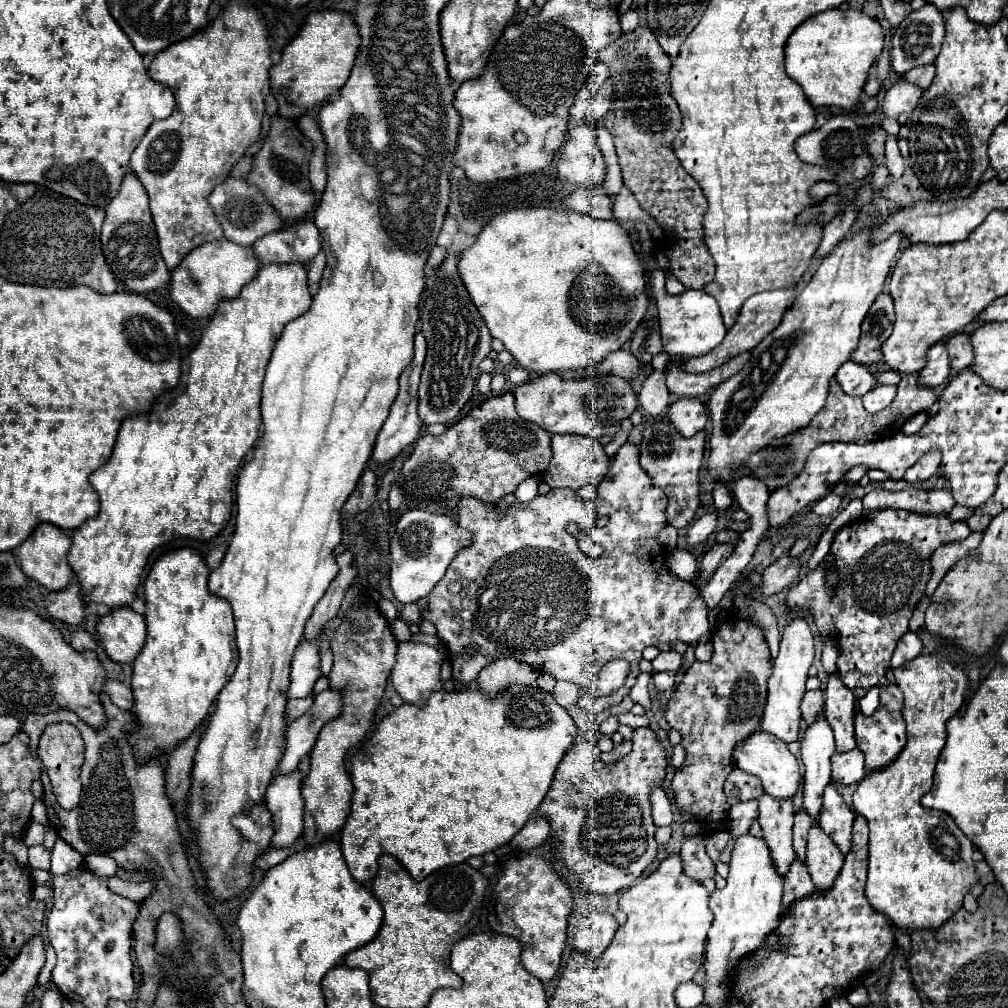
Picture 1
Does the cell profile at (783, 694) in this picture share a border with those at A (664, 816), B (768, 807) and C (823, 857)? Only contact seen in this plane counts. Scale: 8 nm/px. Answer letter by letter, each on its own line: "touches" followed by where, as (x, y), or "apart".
A: apart
B: apart
C: apart

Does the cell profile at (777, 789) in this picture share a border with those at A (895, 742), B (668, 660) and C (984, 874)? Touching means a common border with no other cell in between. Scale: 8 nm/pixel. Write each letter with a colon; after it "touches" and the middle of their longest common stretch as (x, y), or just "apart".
A: apart
B: apart
C: apart

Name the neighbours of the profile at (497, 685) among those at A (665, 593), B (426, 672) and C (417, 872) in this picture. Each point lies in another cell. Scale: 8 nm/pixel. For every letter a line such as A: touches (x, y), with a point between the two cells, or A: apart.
A: touches (508, 655)
B: apart
C: touches (504, 688)

